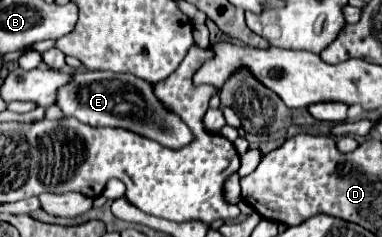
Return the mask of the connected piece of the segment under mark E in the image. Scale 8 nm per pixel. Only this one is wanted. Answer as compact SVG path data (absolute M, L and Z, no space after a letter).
M86 71L76 73L72 83L60 89L58 93L58 107L66 117L74 117L82 123L92 127L118 127L132 131L136 135L144 135L146 139L158 141L164 147L180 149L192 143L194 135L190 127L178 117L162 107L160 99L154 95L152 83L126 73L112 73L112 71Z

